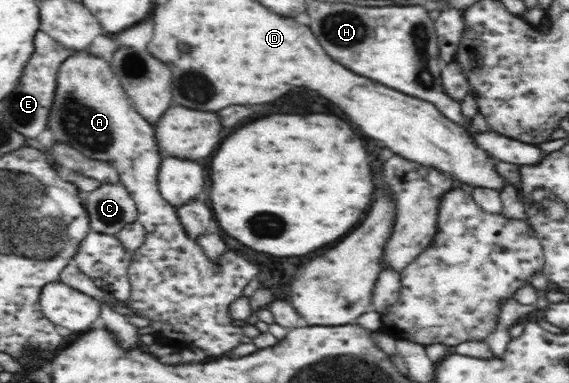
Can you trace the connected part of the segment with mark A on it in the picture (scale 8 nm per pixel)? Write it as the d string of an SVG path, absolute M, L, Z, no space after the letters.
M88 50L72 51L72 55L63 61L59 69L57 82L55 101L54 104L52 104L50 113L50 115L52 115L52 125L48 125L50 131L52 131L52 135L54 135L54 141L68 141L68 145L72 145L74 149L80 149L79 152L82 155L90 159L112 164L118 172L119 183L128 190L128 193L130 193L130 196L135 202L136 208L138 209L138 222L145 230L144 244L140 245L140 248L132 253L133 261L128 269L131 293L128 299L124 300L124 305L121 309L128 309L128 313L132 313L132 317L140 317L140 321L144 321L144 329L148 329L148 337L152 337L152 341L156 341L156 345L164 345L164 349L172 349L172 347L196 349L196 353L204 353L204 357L208 357L208 361L218 361L220 355L227 353L226 349L234 349L234 347L240 345L240 340L243 337L242 329L240 329L240 321L236 321L236 319L229 314L229 305L232 301L244 301L244 289L248 289L248 283L250 283L250 281L256 281L256 277L260 277L260 265L256 265L256 261L252 261L252 257L238 257L238 255L232 253L232 251L226 251L218 262L212 262L206 258L200 243L197 242L196 235L190 235L184 230L184 225L180 222L177 215L177 207L165 201L163 195L160 194L158 184L159 169L164 157L162 156L162 150L160 150L158 138L155 136L155 131L152 129L152 125L148 125L148 120L144 121L144 117L133 108L131 101L128 99L128 94L124 91L120 80L115 76L110 64L106 62L106 60L88 52Z

